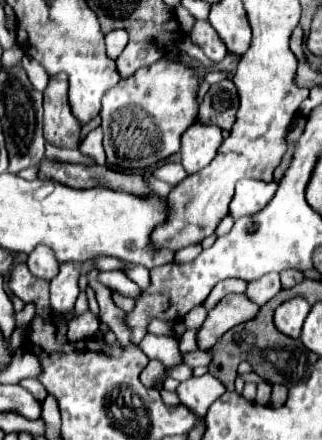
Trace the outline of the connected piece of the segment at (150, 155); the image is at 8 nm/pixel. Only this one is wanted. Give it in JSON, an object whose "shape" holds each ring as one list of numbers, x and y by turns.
{"shape":[[160,59,122,79,102,97,102,133,106,163,118,169,148,169,180,151,182,133,196,121,198,73,192,65]]}

